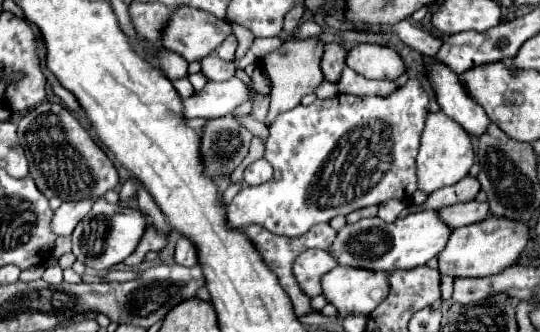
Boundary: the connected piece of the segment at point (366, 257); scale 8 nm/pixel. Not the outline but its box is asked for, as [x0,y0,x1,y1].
[329,211,451,273]

